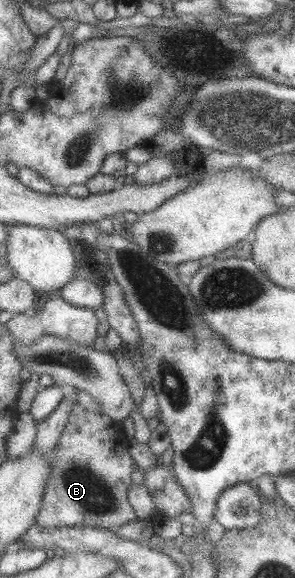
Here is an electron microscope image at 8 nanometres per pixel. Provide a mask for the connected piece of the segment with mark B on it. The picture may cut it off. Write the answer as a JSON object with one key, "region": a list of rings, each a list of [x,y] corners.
{"region":[[[80,403],[74,404],[70,421],[64,429],[54,455],[54,473],[46,487],[45,500],[38,515],[37,526],[65,528],[90,526],[115,529],[138,520],[136,510],[128,500],[132,474],[138,470],[130,454],[126,432],[120,422],[106,413],[88,411]]]}

